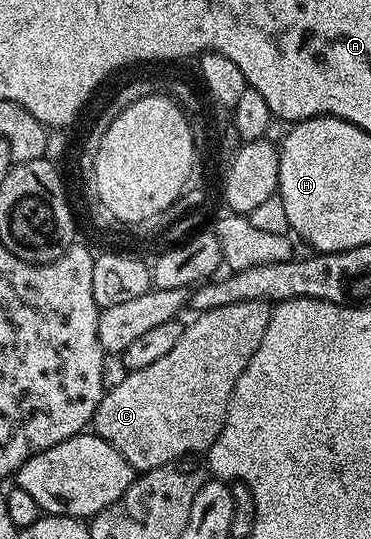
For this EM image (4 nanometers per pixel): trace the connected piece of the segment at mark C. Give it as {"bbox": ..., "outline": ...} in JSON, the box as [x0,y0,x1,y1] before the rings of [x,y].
{"bbox":[92,300,270,472],"outline":[[[265,300],[236,302],[223,308],[200,311],[196,315],[197,319],[185,326],[179,344],[175,344],[167,356],[155,360],[155,364],[147,364],[147,368],[128,371],[122,382],[114,386],[112,383],[106,389],[93,417],[92,429],[111,443],[137,472],[159,468],[186,456],[197,456],[200,450],[201,453],[208,451],[209,446],[215,444],[225,423],[231,392],[235,392],[235,384],[239,376],[243,376],[243,368],[247,368],[251,356],[255,356],[255,348],[259,348],[263,341],[270,313],[270,303]]]}

